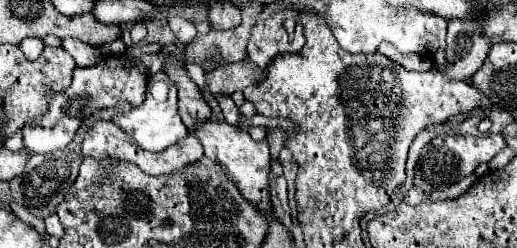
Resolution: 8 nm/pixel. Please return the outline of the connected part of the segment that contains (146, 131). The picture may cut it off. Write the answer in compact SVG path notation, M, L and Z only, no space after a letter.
M164 70L150 76L144 104L132 108L128 114L122 114L122 116L114 118L112 122L118 124L128 134L132 134L134 140L138 142L138 146L144 146L144 150L150 150L150 152L162 152L162 150L176 144L178 140L182 140L188 134L186 126L182 124L182 120L178 116L176 86L174 86L174 82L168 78L168 74Z

